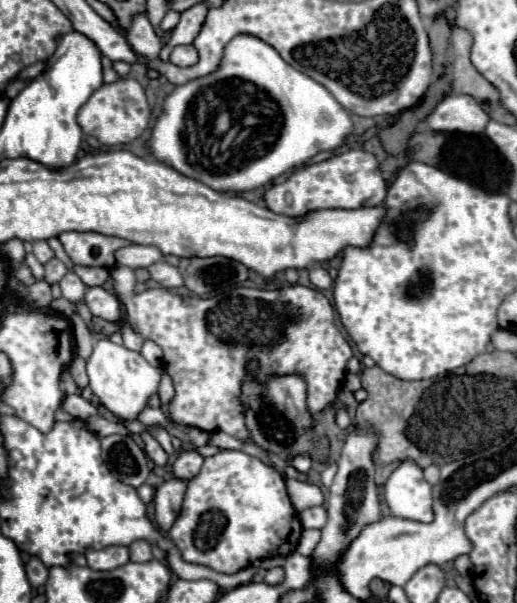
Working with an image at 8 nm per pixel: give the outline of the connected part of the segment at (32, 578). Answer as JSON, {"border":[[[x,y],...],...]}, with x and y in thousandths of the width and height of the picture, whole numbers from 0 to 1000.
{"border":[[[60,924],[60,930],[52,934],[48,947],[52,947],[52,960],[56,960],[56,967],[60,967],[64,973],[87,970],[91,954],[95,954],[95,944],[91,944],[72,924]]]}

